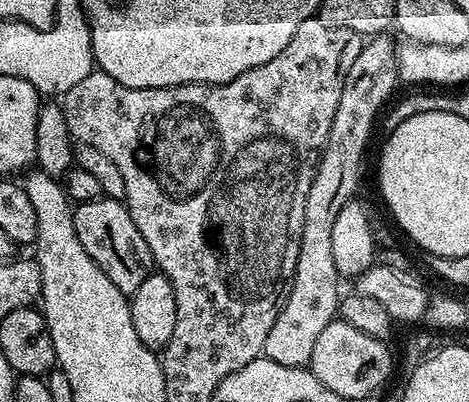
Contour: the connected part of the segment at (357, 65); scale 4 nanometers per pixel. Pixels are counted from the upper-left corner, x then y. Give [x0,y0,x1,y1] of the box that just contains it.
[264,32,399,367]

